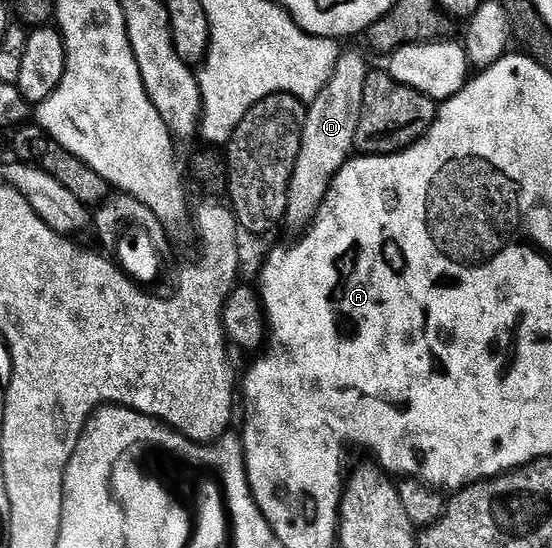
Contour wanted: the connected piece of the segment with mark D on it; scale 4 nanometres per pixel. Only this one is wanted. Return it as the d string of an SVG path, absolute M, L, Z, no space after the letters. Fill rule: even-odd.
M341 52L328 82L307 106L308 114L302 117L298 159L294 163L288 188L287 224L304 227L311 222L332 185L332 178L353 156L356 128L362 111L362 95L369 72L370 66L364 62L362 54Z

